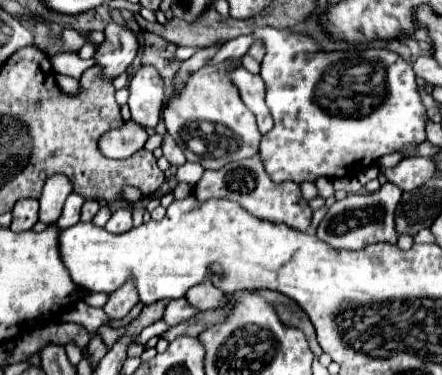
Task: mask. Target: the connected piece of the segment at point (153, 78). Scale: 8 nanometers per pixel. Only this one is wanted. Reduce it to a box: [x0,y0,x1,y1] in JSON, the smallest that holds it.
[129,66,165,128]

